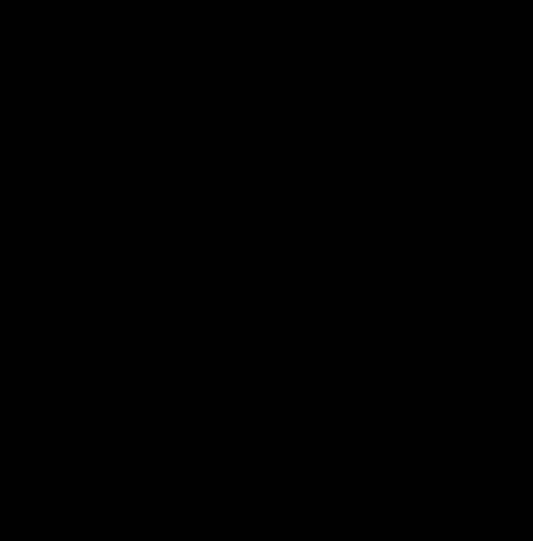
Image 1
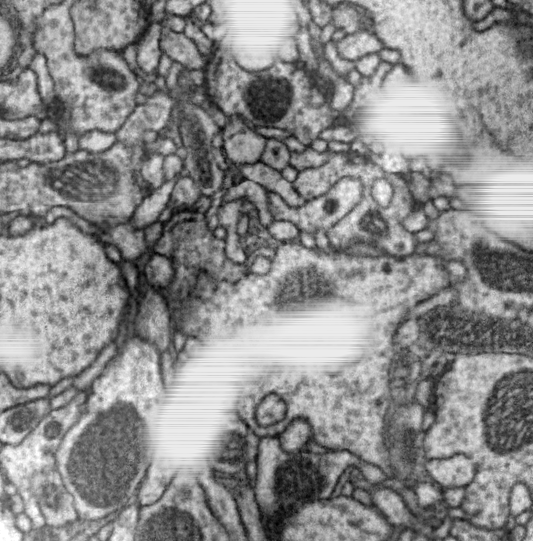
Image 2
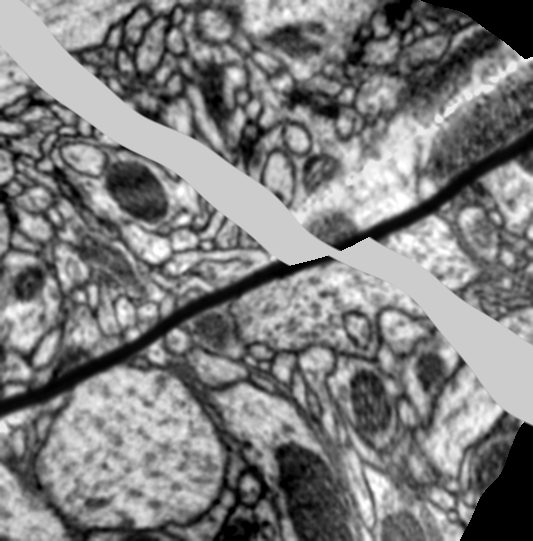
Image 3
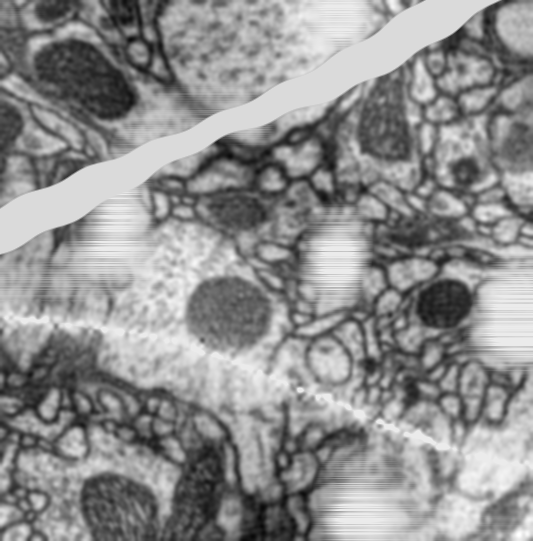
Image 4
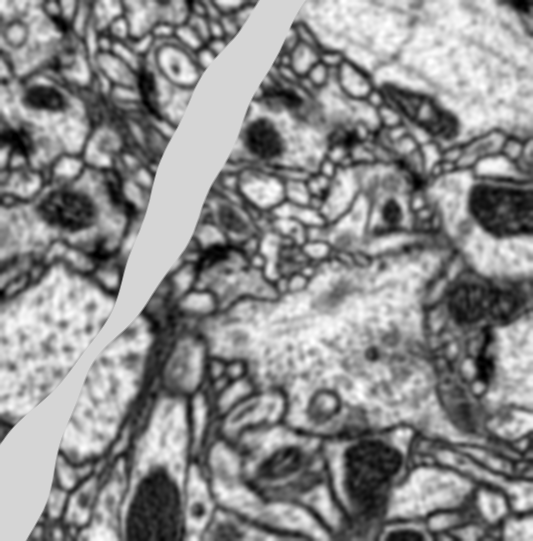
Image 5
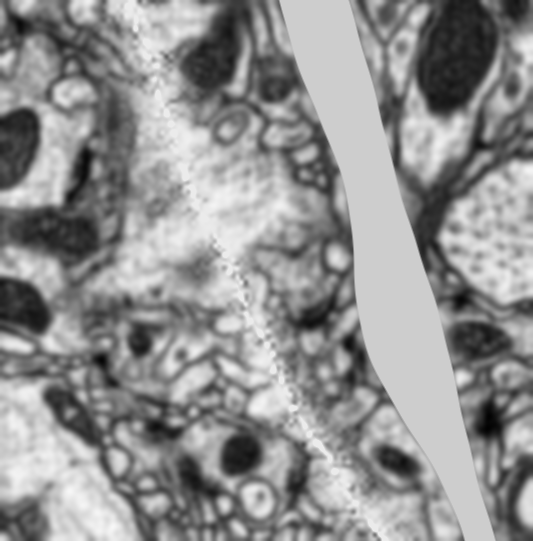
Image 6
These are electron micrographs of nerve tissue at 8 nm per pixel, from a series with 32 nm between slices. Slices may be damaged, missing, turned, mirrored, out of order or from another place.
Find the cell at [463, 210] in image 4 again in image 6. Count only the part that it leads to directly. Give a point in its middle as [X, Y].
[345, 413]

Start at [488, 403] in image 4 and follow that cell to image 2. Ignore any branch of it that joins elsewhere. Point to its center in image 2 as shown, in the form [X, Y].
[345, 17]

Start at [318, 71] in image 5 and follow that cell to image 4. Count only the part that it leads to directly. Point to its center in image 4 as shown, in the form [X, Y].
[451, 403]

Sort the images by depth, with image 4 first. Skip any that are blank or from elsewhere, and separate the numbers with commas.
4, 3, 2, 6, 5

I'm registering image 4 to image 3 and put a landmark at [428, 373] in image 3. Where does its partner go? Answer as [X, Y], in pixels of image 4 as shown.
[55, 301]

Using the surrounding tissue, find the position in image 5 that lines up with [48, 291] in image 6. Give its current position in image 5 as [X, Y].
[479, 234]

